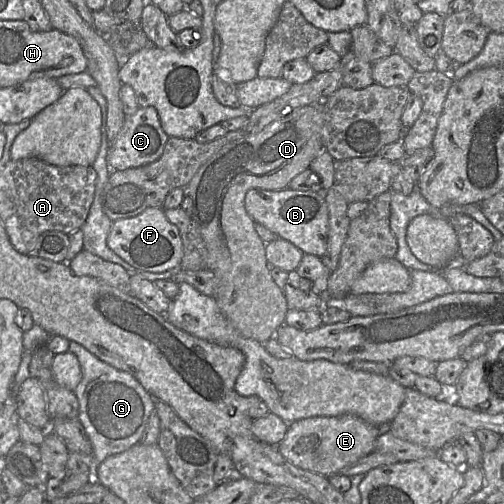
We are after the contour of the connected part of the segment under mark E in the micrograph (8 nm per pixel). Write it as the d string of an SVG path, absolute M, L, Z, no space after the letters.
M353 414L311 417L289 424L285 437L276 447L293 465L329 477L371 454L378 437L378 426Z

